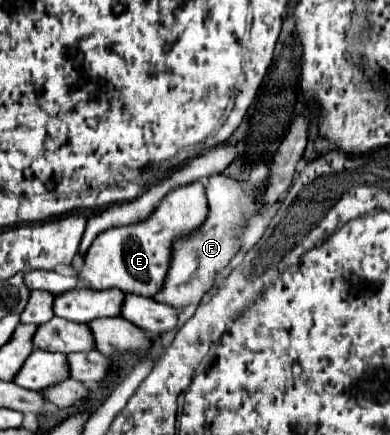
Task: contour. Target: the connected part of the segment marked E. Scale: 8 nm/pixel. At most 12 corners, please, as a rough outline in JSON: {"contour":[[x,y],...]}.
{"contour":[[203,182],[101,232],[79,278],[155,296],[173,242],[205,222]]}

